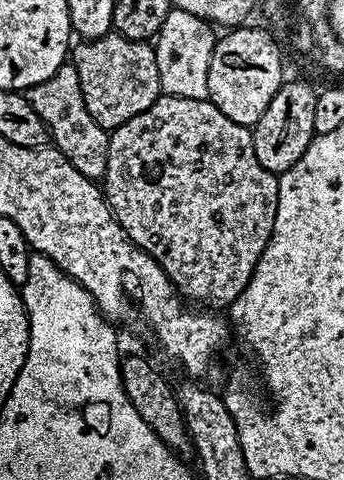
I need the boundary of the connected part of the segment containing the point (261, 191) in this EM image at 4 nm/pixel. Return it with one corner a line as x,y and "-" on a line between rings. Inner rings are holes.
169,95
158,96
155,103
143,114
123,122
123,126
112,129
109,138
109,153
107,154
107,170
103,177
103,195
109,201
109,209
113,217
121,223
121,229
125,231
129,241
136,248
141,248
167,274
167,278
177,290
177,295
186,301
194,300
197,306
208,306
213,310
221,310
233,304
239,294
251,282
251,274
255,266
261,260
263,250
273,233
275,226
275,214
277,213
277,182
278,177
268,172
259,158
255,158
255,146
253,145
253,133
244,124
236,124
227,114
220,112
209,99
196,100
195,98
175,97

